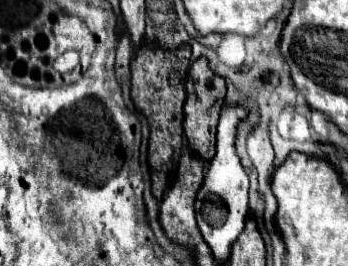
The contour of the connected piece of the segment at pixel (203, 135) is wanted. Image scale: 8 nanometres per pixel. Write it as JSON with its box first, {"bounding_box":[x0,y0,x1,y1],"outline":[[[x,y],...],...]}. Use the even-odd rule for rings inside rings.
{"bounding_box":[184,57,226,161],"outline":[[[198,57],[196,61],[192,61],[192,65],[188,69],[188,75],[186,75],[184,135],[188,139],[190,151],[194,151],[204,161],[210,161],[214,157],[214,151],[216,151],[216,125],[218,125],[218,117],[220,117],[220,111],[222,111],[222,105],[224,105],[224,97],[226,97],[224,77],[216,75],[208,67],[206,57]]]}

